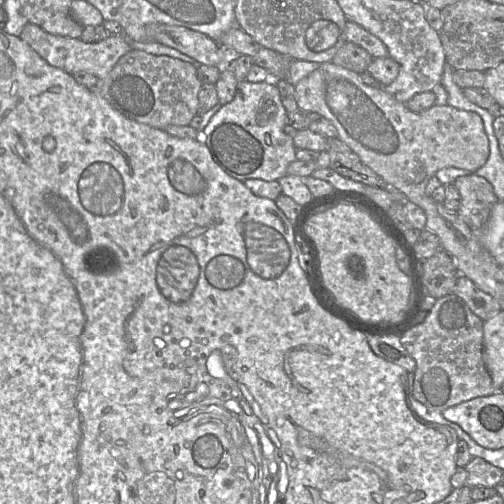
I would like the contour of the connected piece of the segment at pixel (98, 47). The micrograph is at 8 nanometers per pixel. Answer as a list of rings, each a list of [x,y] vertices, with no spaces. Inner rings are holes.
[[[30,22],[24,26],[19,37],[51,66],[59,68],[70,75],[80,71],[89,72],[99,80],[104,79],[119,58],[131,50],[129,40],[122,34],[109,35],[100,42],[88,43],[80,38],[50,34]]]

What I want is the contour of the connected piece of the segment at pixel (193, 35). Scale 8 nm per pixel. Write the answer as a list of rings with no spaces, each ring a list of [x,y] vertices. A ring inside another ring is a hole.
[[[160,23],[147,25],[145,31],[153,42],[174,48],[199,64],[222,66],[219,43],[203,33],[184,26]]]

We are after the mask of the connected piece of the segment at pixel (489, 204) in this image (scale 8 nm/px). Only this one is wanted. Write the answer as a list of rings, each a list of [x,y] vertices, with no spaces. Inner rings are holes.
[[[475,173],[459,176],[453,185],[460,193],[457,215],[472,231],[481,231],[498,201],[492,185]]]

